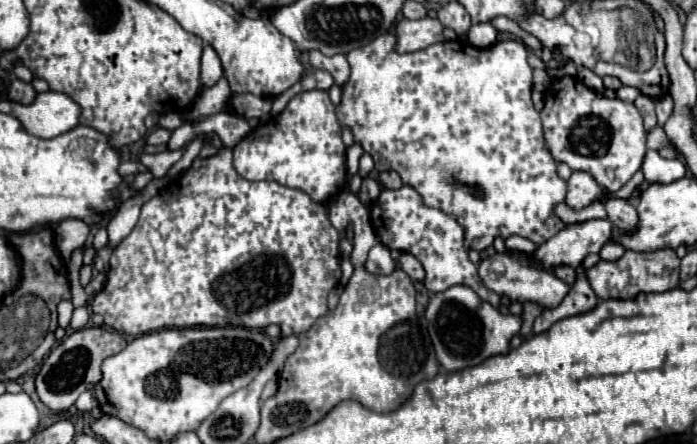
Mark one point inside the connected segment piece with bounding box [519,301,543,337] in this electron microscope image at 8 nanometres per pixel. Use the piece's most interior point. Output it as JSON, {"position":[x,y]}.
{"position":[530,310]}

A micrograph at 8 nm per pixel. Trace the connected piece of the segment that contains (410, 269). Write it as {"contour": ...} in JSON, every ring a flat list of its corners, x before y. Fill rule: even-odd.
{"contour":[[401,253,399,263,401,263,401,269,403,269,403,271,413,279,413,281,423,281,425,271,423,271,421,263,419,263,411,253]]}

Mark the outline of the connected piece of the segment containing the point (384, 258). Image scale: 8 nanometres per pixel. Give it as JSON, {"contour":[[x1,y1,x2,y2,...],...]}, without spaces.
{"contour":[[377,243,369,251,369,259,365,263,365,269,369,273,377,273,377,275,391,275,397,269,397,261,391,257,391,251,383,243]]}

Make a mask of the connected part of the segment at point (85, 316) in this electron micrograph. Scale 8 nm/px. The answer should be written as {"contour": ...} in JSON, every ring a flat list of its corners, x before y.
{"contour":[[87,307,75,309,73,311,73,317,71,317,71,327,77,331,77,329,87,327,87,323,89,323,89,311,87,311]]}

